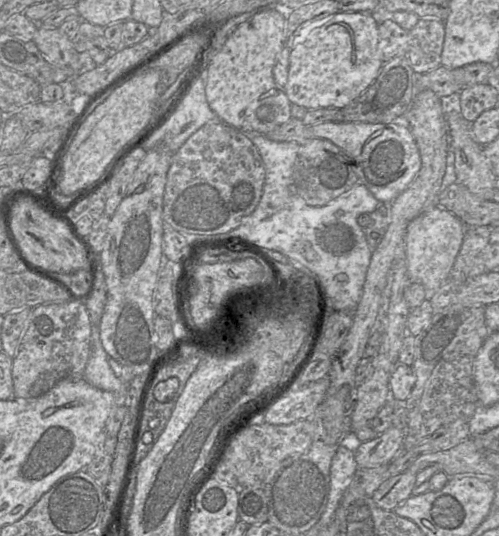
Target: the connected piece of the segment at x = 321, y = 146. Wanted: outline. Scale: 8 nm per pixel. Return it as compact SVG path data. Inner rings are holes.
M314 138L301 145L294 166L296 194L310 206L324 206L359 184L357 167L345 150L329 140Z

